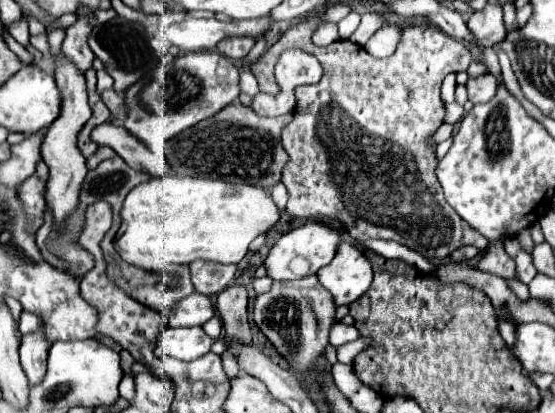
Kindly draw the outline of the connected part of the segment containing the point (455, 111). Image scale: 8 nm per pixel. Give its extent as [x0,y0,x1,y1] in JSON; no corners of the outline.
[445,103,463,125]

